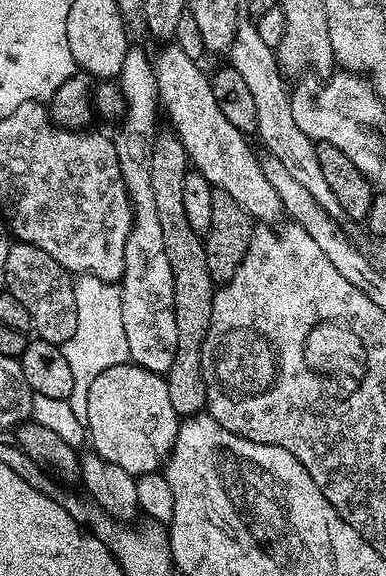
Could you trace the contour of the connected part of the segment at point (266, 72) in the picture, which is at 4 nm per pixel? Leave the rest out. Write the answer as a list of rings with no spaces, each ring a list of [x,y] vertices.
[[[238,21],[237,31],[233,42],[227,51],[228,65],[233,66],[236,72],[243,76],[244,83],[248,85],[252,97],[255,99],[256,119],[258,126],[256,137],[261,137],[264,149],[271,156],[275,156],[287,168],[287,171],[296,182],[303,184],[321,207],[334,219],[345,218],[339,200],[335,200],[335,192],[331,192],[326,178],[323,177],[323,168],[319,168],[317,143],[312,142],[306,134],[295,124],[295,116],[291,116],[290,87],[285,87],[285,78],[282,67],[277,65],[277,55],[274,47],[263,44],[259,37],[256,25],[252,21]]]

